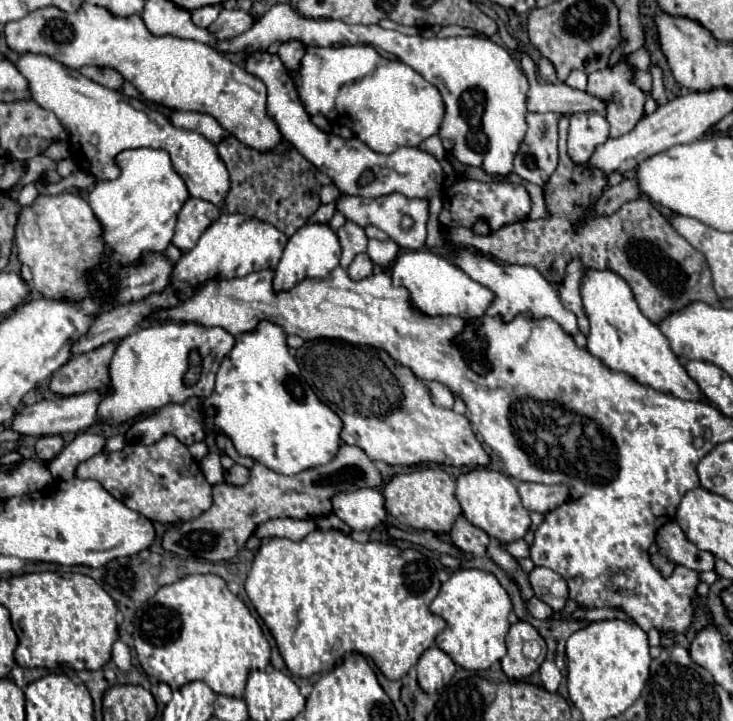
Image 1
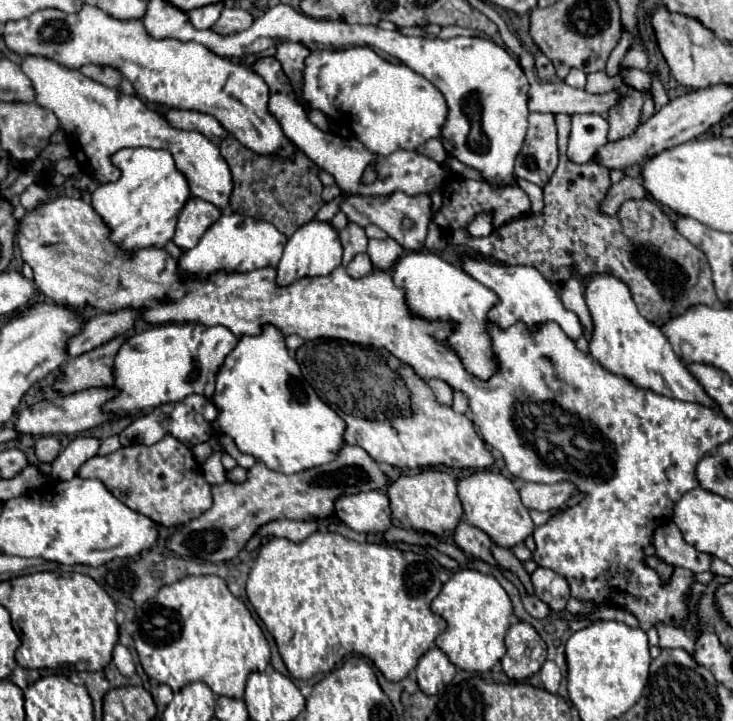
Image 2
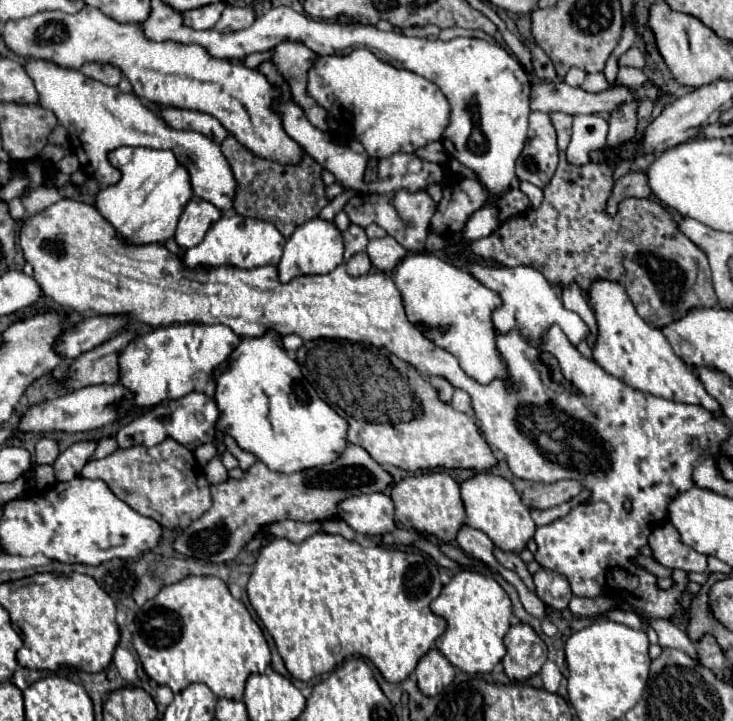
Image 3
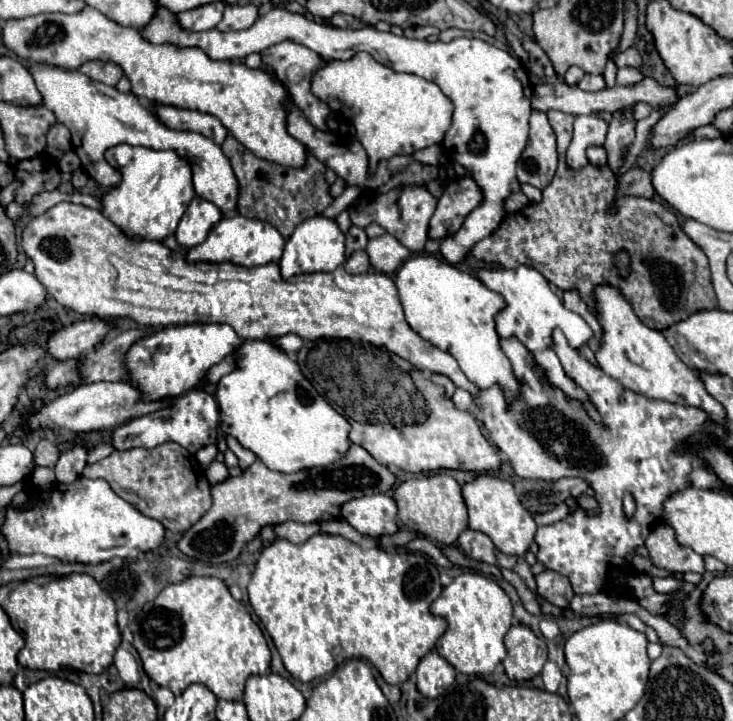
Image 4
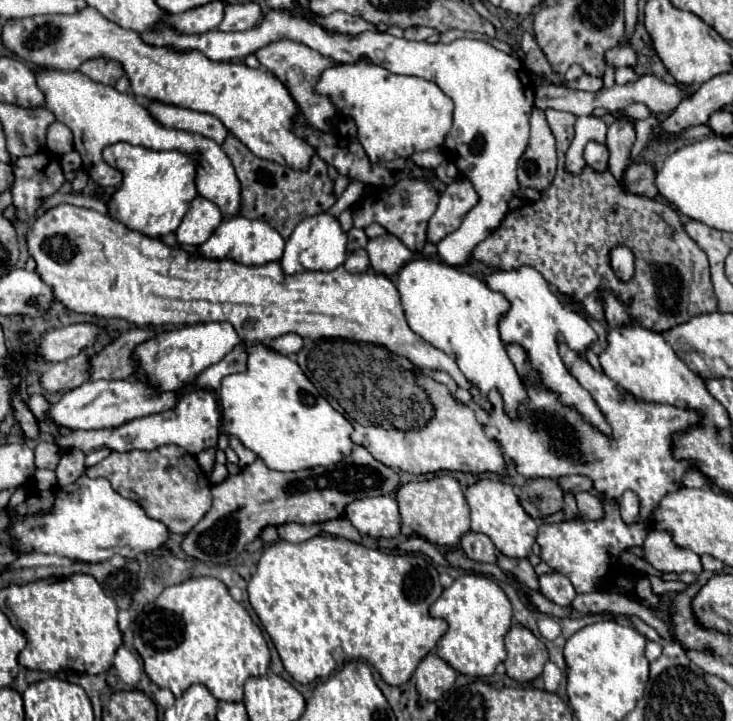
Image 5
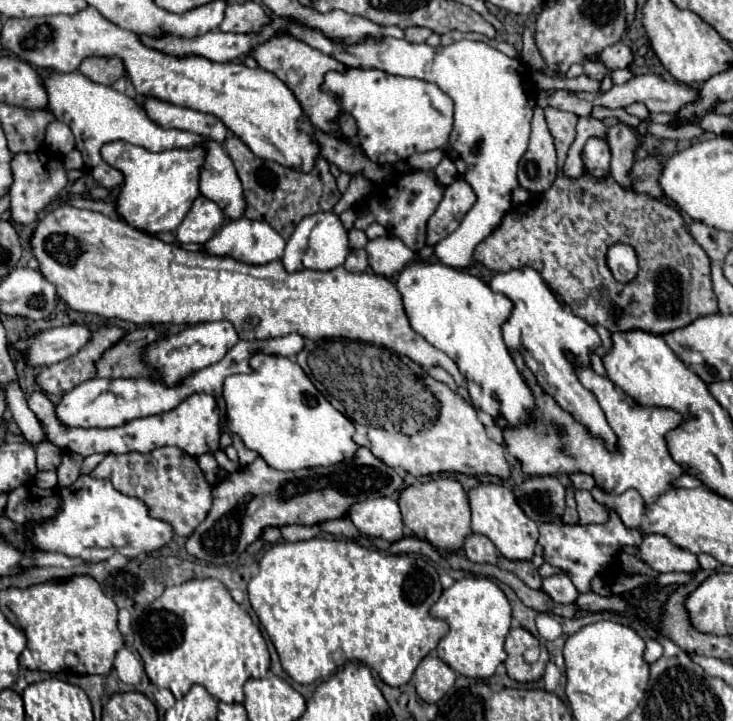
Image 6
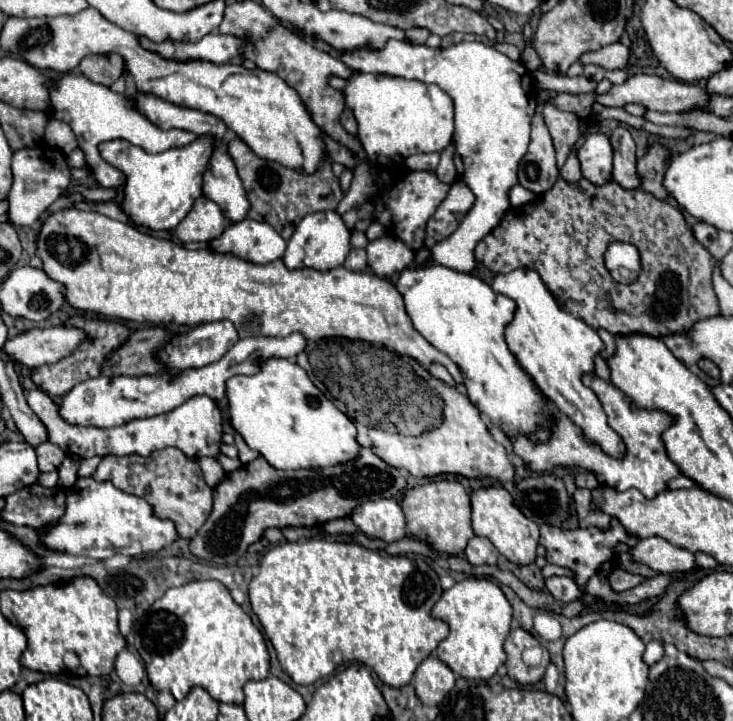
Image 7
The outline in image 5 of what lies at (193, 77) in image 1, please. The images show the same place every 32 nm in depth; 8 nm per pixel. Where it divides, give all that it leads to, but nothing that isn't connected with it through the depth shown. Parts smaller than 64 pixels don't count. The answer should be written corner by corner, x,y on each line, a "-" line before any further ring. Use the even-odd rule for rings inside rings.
86,6
82,12
76,12
70,16
68,14
46,14
46,16
22,18
22,20
8,20
2,30
2,44
8,50
12,50
18,58
22,58
34,66
56,68
62,72
74,72
80,68
82,62
92,60
92,58
116,60
122,64
122,68
132,84
132,92
136,96
146,96
148,100
212,114
244,146
248,146
252,154
256,154
264,160
272,160
272,162
284,164
288,168
308,168
308,160
314,154
314,150
304,140
300,140
298,136
294,136
290,132
292,116
298,112
298,106
292,100
288,88
270,70
266,70
266,68
252,70
246,64
236,64
236,62
214,62
198,50
182,52
182,50
174,50
170,46
150,46
140,38
138,32
120,28
118,24
104,18
96,8

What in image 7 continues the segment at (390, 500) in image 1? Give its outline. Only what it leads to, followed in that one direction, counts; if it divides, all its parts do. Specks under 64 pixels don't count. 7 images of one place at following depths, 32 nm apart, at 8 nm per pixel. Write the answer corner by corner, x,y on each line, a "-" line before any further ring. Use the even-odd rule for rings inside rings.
438,478
426,484
408,488
402,496
402,512
406,516
406,530
416,540
428,542
436,552
460,554
464,544
474,536
470,526
470,498
460,482

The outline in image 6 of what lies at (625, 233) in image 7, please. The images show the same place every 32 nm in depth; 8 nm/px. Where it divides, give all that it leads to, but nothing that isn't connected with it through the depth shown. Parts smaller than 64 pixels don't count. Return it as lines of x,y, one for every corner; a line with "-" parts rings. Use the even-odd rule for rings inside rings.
546,108
544,116
556,142
558,176
538,198
510,208
500,226
476,246
474,260
496,272
508,272
522,266
538,270
572,312
575,313
577,305
583,303
590,314
588,324
596,322
594,327
607,333
608,330
618,330
618,326
620,330
638,326
652,334
664,334
690,324
692,318
688,316
686,304
686,290
692,278
688,248
694,246
696,238
689,227
686,230
680,212
662,200
624,190
610,174
594,178
584,172
584,164
570,163
566,152
569,154
573,150
572,140
560,138
560,132
574,132
576,128
577,136
588,120
578,120
576,114
556,108
-
618,242
632,246
640,264
638,276
628,284
616,282
606,264
608,248
-
610,300
624,310
624,318
620,318
622,322
608,314
606,308

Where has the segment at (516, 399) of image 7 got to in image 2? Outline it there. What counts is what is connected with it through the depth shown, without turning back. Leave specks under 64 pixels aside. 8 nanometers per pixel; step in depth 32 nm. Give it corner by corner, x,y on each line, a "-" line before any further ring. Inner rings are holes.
404,252
392,268
394,284
406,290
408,308
416,312
416,316
424,316
426,320
456,320
458,328
452,336
444,342
448,348
458,352
462,358
464,368
472,372
480,380
488,380
492,372
496,372
496,360
492,360
492,346
490,336
486,332
486,314
496,304
498,296
470,278
460,266
442,260
432,252

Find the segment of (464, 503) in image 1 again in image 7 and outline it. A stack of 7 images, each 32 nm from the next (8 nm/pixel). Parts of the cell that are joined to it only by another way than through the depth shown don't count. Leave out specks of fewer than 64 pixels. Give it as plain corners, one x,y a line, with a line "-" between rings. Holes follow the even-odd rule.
488,486
470,494
472,502
472,530
476,536
486,536
502,556
516,564
532,564
538,546
538,526
516,508
512,494
502,486

